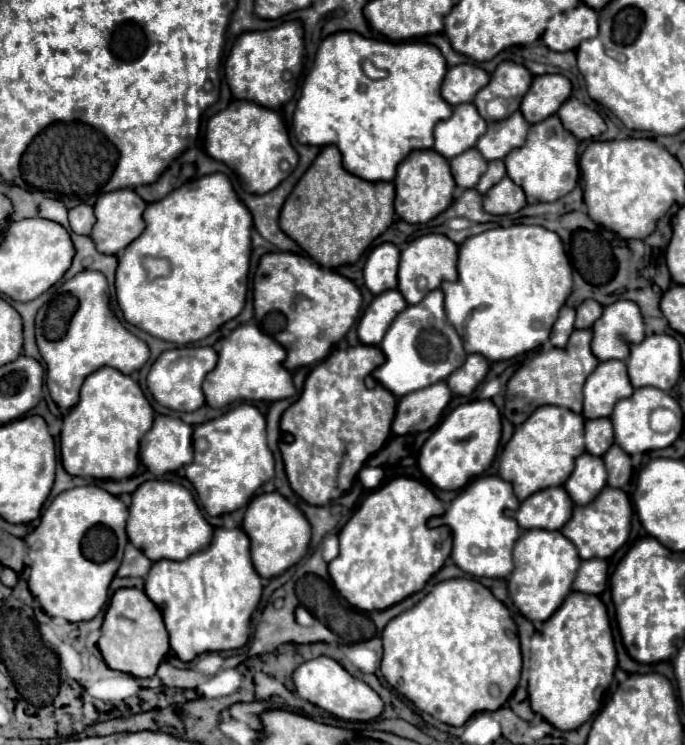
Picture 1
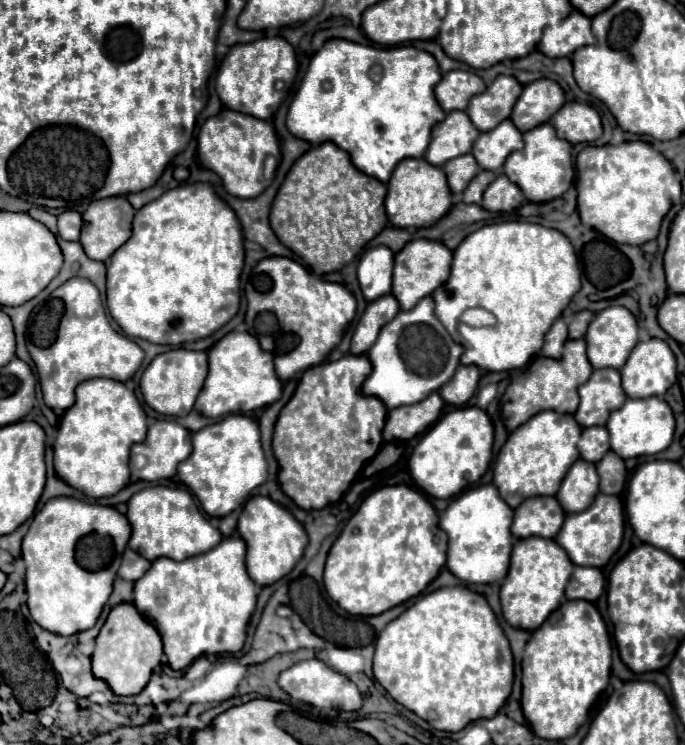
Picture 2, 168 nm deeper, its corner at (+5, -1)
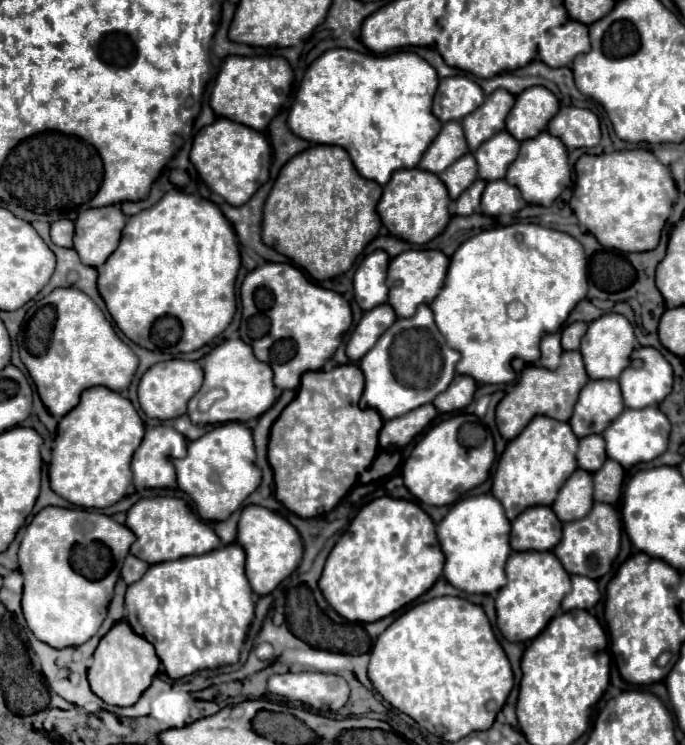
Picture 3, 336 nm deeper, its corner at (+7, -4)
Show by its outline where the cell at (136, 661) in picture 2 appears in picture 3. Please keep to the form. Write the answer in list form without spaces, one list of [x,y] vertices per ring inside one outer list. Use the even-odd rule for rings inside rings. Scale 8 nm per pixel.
[[[118,621],[102,639],[98,649],[94,651],[92,665],[88,669],[88,681],[92,691],[106,701],[108,705],[134,705],[140,695],[148,689],[152,677],[160,669],[160,659],[156,655],[154,645],[150,645],[144,637],[140,637],[126,621]]]

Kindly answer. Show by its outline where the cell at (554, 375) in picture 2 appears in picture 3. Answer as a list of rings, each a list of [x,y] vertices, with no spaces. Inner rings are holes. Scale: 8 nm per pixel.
[[[564,351],[562,363],[554,371],[540,367],[540,365],[532,365],[530,369],[526,369],[526,373],[522,373],[522,377],[496,407],[496,425],[498,425],[500,435],[504,439],[514,439],[536,415],[546,415],[558,421],[568,421],[578,401],[578,393],[586,385],[586,381],[588,381],[588,373],[584,369],[582,355],[578,351]]]

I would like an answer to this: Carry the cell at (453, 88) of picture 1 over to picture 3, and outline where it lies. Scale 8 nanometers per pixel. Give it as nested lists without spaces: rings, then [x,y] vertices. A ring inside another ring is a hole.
[[[446,77],[438,85],[432,111],[442,123],[460,121],[478,105],[482,105],[482,101],[482,89],[468,77]]]

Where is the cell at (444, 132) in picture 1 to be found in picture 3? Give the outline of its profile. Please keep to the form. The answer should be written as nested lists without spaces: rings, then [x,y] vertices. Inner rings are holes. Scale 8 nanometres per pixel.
[[[448,121],[442,125],[440,135],[434,139],[430,149],[424,153],[418,167],[430,173],[440,173],[442,169],[452,165],[458,157],[466,155],[468,151],[470,149],[468,149],[460,121]]]

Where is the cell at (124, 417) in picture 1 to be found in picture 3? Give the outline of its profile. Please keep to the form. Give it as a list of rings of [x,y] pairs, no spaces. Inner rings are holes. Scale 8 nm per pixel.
[[[108,387],[86,389],[80,395],[80,403],[70,413],[66,413],[58,423],[58,433],[50,461],[50,487],[66,501],[84,509],[104,509],[114,505],[126,495],[126,489],[132,483],[130,459],[138,449],[138,445],[142,443],[142,437],[144,437],[144,423],[138,417],[130,399]]]

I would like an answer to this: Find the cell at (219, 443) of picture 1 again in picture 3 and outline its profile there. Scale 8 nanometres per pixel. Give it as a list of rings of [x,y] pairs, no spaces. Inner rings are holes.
[[[224,423],[188,443],[188,455],[174,461],[177,485],[192,497],[198,516],[204,521],[228,519],[244,499],[260,485],[262,471],[256,467],[252,431],[242,423]]]

